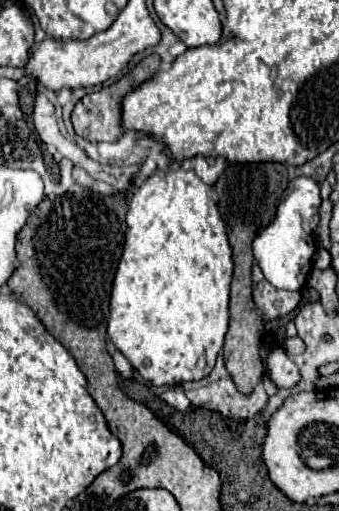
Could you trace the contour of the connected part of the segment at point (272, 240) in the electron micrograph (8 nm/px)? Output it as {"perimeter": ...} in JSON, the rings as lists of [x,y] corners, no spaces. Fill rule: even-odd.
{"perimeter":[[[311,177],[293,179],[283,191],[275,219],[253,241],[253,255],[271,285],[289,291],[297,291],[305,285],[313,267],[313,253],[317,251],[313,231],[319,223],[319,205],[321,195],[317,181]]]}

